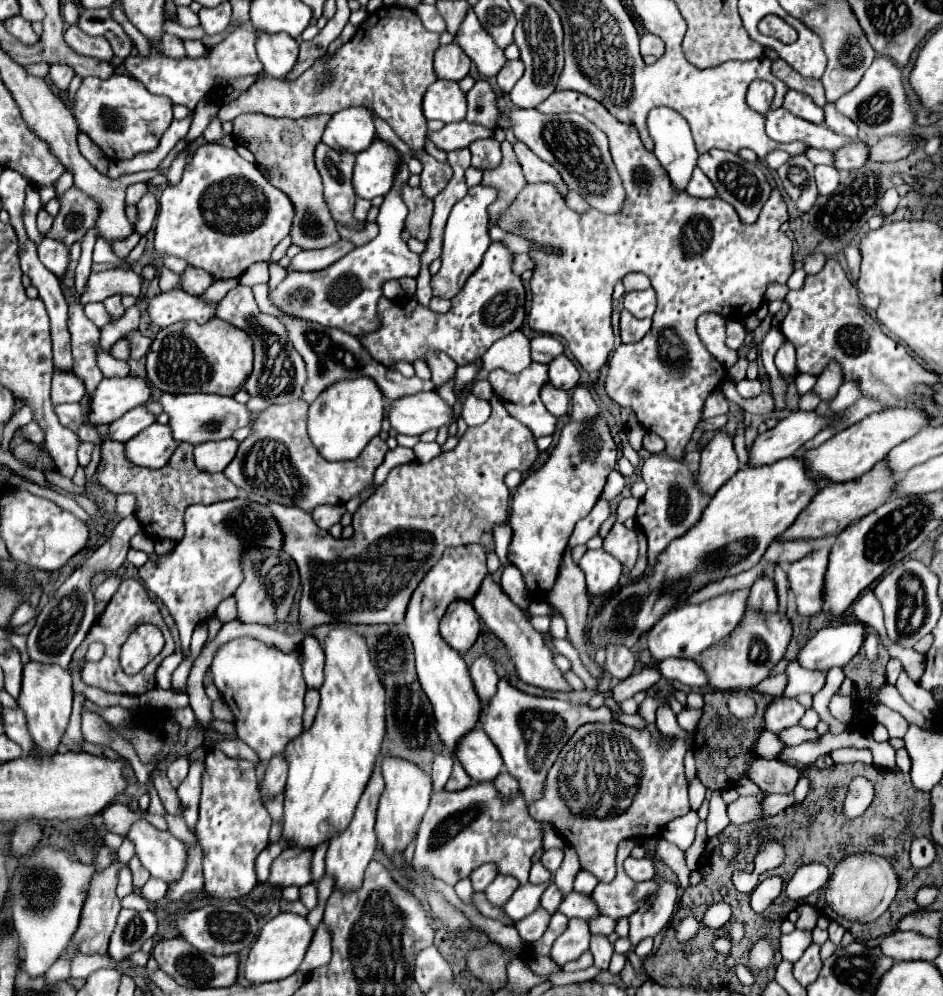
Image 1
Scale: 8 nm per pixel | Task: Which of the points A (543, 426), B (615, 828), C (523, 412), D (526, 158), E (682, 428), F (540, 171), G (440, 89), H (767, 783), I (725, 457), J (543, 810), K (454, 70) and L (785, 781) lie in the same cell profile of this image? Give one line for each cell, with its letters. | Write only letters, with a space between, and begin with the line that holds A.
A C
B J
D F
E
G
H L
I
K

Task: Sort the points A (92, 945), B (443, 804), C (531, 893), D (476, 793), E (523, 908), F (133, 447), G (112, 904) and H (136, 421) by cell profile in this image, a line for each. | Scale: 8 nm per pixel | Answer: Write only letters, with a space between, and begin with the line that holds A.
A G
B D
C E
F
H

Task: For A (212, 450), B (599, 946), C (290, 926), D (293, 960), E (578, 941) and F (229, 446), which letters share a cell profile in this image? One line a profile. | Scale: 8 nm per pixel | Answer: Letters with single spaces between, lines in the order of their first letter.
A F
B
C D
E

